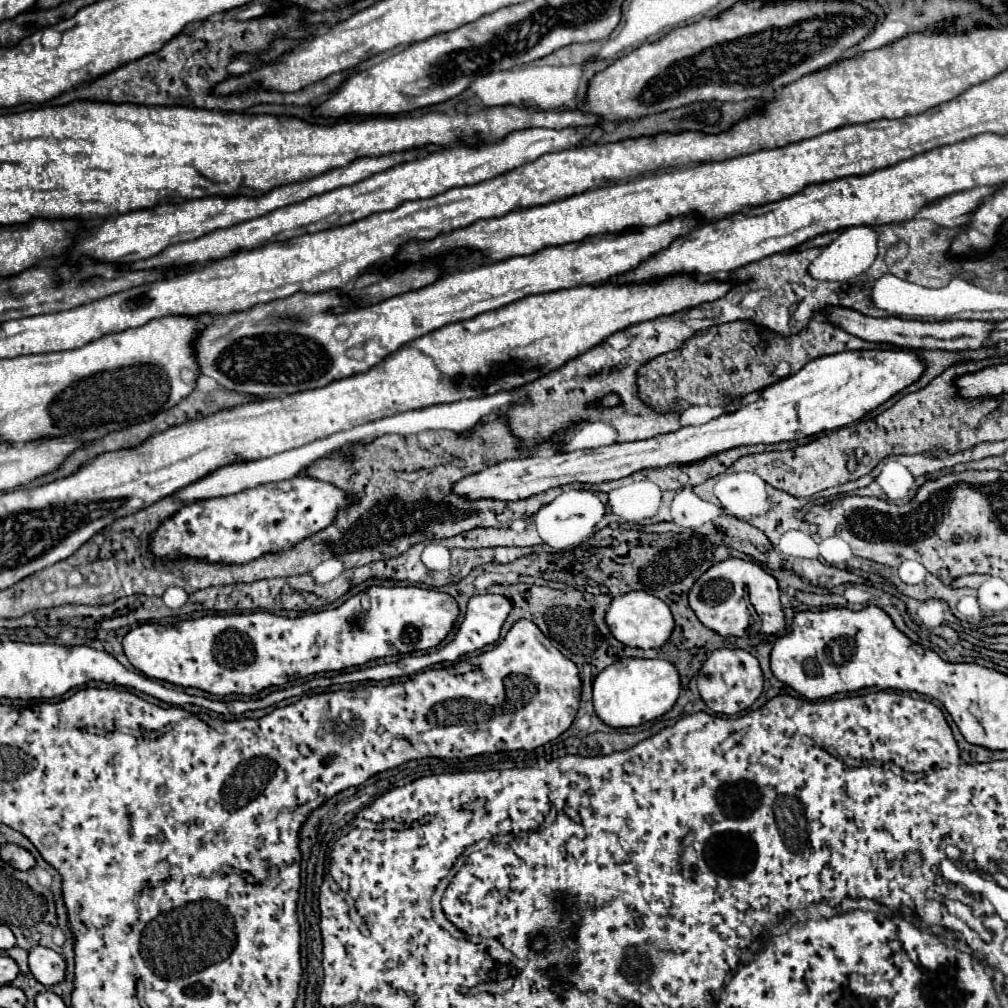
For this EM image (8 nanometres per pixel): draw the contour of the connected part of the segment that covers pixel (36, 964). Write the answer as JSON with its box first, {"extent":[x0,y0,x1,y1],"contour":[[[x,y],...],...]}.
{"extent":[29,946,67,986],"contour":[[[37,946],[29,952],[29,968],[31,968],[31,974],[43,986],[55,986],[65,980],[67,962],[59,952],[45,946]]]}

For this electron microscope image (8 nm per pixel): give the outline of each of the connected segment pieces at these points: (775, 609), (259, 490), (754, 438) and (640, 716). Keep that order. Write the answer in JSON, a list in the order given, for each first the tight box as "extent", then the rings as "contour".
[{"extent":[689,558,785,636],"contour":[[[729,558],[713,564],[689,590],[689,606],[697,614],[697,618],[711,630],[721,636],[745,636],[753,626],[755,618],[751,616],[745,600],[745,592],[749,592],[749,600],[755,606],[755,612],[761,620],[763,634],[777,634],[785,630],[785,614],[779,600],[779,582],[757,562]]]},{"extent":[149,476,351,564],"contour":[[[295,476],[281,482],[261,484],[239,494],[183,506],[173,518],[159,526],[149,548],[159,558],[185,554],[207,562],[245,564],[265,552],[287,550],[295,542],[323,530],[333,522],[339,508],[349,504],[351,500],[337,486],[309,476]]]},{"extent":[453,350,925,500],"contour":[[[861,350],[821,356],[805,364],[799,372],[763,388],[755,402],[741,402],[737,410],[721,414],[699,426],[685,426],[669,434],[659,434],[637,442],[617,442],[599,448],[575,452],[545,452],[517,460],[505,460],[485,468],[479,474],[465,476],[453,484],[455,492],[465,498],[497,498],[521,500],[557,486],[589,482],[603,484],[625,478],[645,468],[681,466],[699,462],[711,454],[747,444],[777,444],[799,440],[825,430],[849,426],[881,406],[893,394],[915,382],[925,370],[925,364],[913,350]]]},{"extent":[593,658,681,728],"contour":[[[621,658],[607,666],[593,682],[593,706],[597,716],[613,728],[633,728],[661,718],[673,708],[681,694],[681,678],[677,668],[667,660]]]}]

